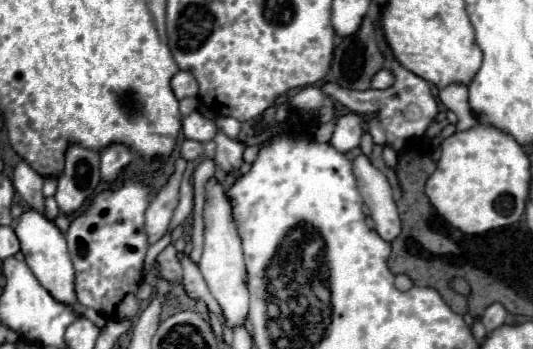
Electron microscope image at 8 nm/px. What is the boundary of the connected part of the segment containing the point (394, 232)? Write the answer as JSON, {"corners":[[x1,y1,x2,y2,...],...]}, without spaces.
{"corners":[[365,156,353,160,353,170,361,188,361,196,371,210,377,234,383,240,393,242,401,232,401,220,387,178]]}

